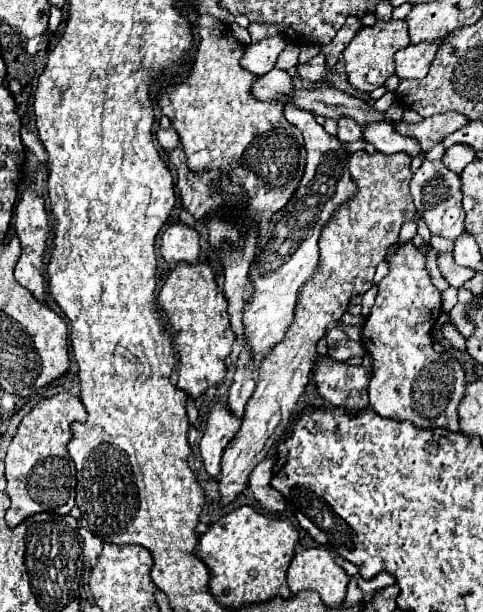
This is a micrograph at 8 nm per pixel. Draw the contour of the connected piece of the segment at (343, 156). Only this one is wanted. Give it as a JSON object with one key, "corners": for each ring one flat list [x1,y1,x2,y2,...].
{"corners":[[284,103,284,115,292,125,296,125,302,131,304,147,306,147,308,155,306,155,304,175,302,175,302,181,300,181,300,187,298,187,294,199,288,201,288,207,284,207,284,211,278,211,272,217,268,233,256,245,256,257,254,257,254,263,250,267,250,279,254,281,256,291,250,299,250,305,244,311,244,325,248,331,248,345,252,347,252,355,256,359,262,359,268,353,268,347,272,347,272,343,278,343,280,339,284,339,284,335,288,333,288,329,294,321,294,309,296,309,298,293,306,285,306,281,310,281,318,273,318,267,320,267,318,239,322,235,322,229,332,219,334,211,340,205,348,203,352,199,352,195,356,195,356,183,348,171,348,155,350,153,346,149,346,143,338,141,336,135,322,131,322,125,316,123,314,115,308,115,308,111,292,107,292,103]]}

